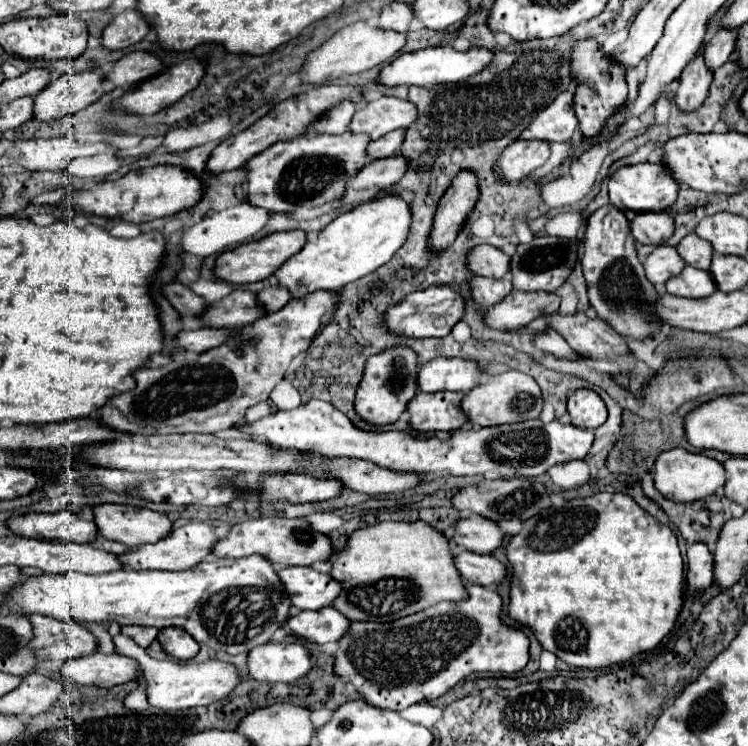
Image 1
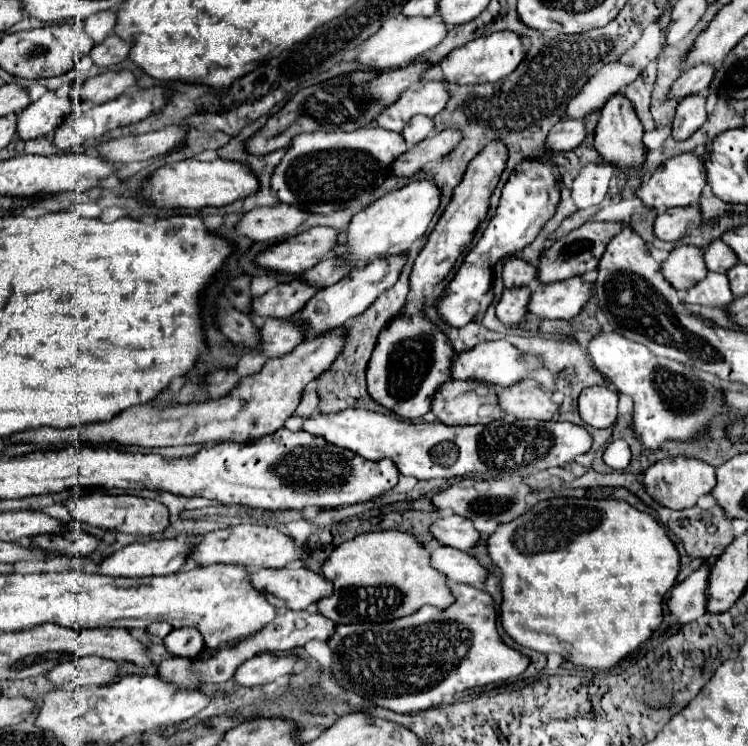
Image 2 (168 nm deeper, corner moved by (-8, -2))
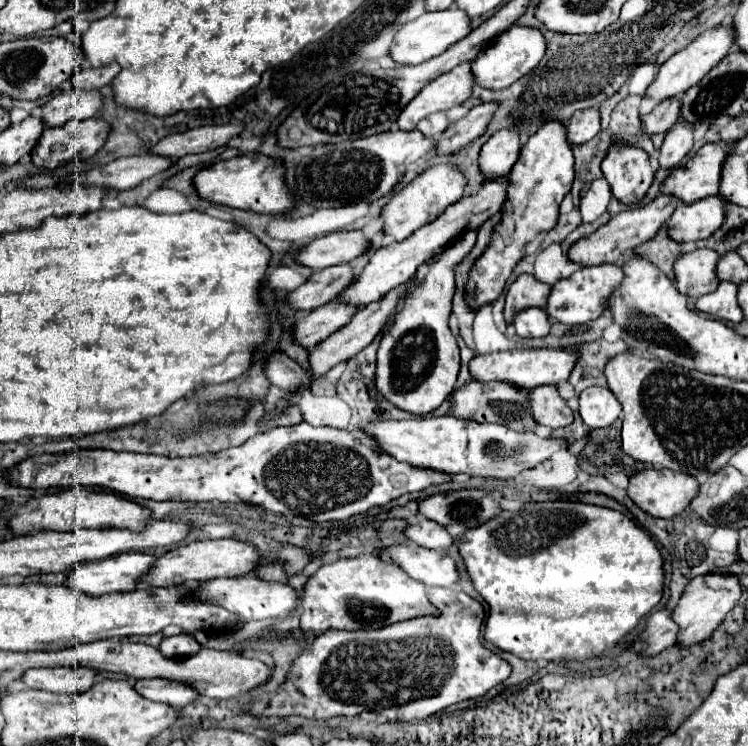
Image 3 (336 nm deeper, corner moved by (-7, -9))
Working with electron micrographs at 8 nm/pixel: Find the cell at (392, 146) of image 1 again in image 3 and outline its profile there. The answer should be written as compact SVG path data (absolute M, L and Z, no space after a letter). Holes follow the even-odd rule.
M435 112L435 114L427 116L427 118L423 118L423 120L419 122L417 128L419 128L425 136L439 138L439 136L445 132L447 126L449 126L449 118L447 118L447 114L445 114L445 112Z

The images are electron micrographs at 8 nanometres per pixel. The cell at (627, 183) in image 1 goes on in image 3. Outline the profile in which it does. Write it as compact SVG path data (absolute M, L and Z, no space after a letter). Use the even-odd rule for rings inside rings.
M723 140L705 144L693 158L671 172L661 186L661 194L675 194L685 204L715 196L719 192L723 162L729 154L731 144Z

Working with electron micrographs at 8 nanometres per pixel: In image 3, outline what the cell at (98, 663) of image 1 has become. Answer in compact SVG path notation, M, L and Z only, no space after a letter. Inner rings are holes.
M31 668L25 670L25 674L21 676L21 682L27 688L35 688L35 690L47 690L47 692L55 692L55 694L79 694L89 690L89 686L93 684L95 678L95 670L89 668Z

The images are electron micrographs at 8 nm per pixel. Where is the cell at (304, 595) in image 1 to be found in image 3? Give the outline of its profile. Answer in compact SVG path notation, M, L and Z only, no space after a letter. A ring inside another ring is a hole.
M215 578L211 582L203 582L193 590L193 596L207 604L217 604L235 614L241 622L249 620L265 620L265 618L279 618L293 610L299 600L299 592L293 590L287 582L265 582L259 578Z

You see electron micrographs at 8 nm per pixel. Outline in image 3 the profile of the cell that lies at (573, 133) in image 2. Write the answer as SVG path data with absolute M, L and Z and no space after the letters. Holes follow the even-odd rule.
M583 108L571 116L567 122L569 142L571 144L583 144L591 140L601 130L601 114L599 108Z

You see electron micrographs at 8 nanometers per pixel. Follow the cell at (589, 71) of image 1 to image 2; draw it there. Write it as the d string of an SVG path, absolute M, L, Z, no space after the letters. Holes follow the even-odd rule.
M616 93L608 99L608 103L602 107L600 111L600 119L594 131L594 147L596 151L608 159L614 165L622 165L622 167L634 167L640 165L644 161L644 143L642 143L642 123L634 111L634 105L626 99L626 95Z

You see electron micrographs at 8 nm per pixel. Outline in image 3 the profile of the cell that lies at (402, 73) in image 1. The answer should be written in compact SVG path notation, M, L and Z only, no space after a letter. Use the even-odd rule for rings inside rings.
M511 26L509 30L505 30L501 36L497 36L491 46L487 46L475 60L473 60L473 74L479 86L489 88L489 90L503 90L507 86L511 86L513 82L517 82L523 74L529 74L543 58L547 50L547 42L545 36L541 34L539 28L535 26Z

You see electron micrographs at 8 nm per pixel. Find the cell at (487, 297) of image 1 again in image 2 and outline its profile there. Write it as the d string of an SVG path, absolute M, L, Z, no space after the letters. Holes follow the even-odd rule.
M528 287L504 289L500 301L496 303L496 317L502 323L518 325L528 313L528 309L526 309L528 299L530 299L530 289Z

